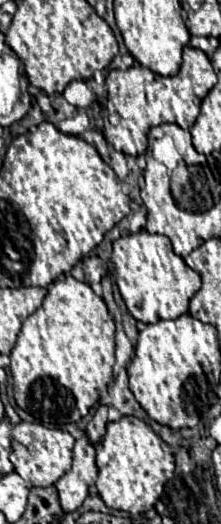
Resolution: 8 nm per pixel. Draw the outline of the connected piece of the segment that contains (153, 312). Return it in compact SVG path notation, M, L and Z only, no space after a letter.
M146 229L136 235L116 239L112 263L116 267L116 285L124 297L124 303L134 319L142 323L176 319L188 313L188 303L202 285L198 273L172 251L170 239L164 235L152 235Z

